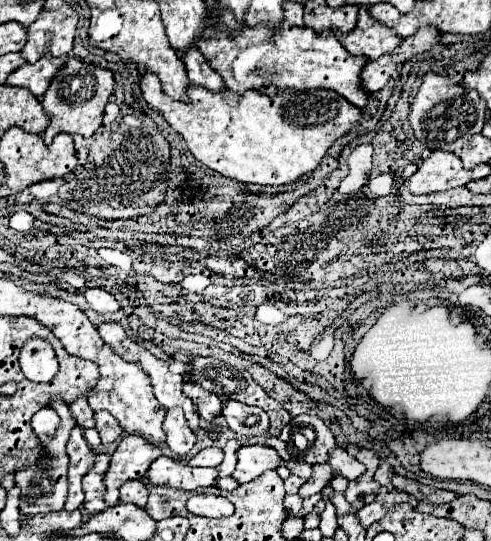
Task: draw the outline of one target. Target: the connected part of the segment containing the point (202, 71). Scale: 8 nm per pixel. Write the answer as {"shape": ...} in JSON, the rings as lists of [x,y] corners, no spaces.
{"shape":[[[192,47],[190,51],[186,51],[186,55],[180,55],[184,65],[186,65],[186,71],[188,71],[188,79],[192,85],[200,85],[200,87],[206,87],[208,91],[214,91],[214,93],[220,93],[226,89],[222,77],[218,71],[214,71],[206,59],[202,57],[202,53],[198,51],[198,47]]]}

